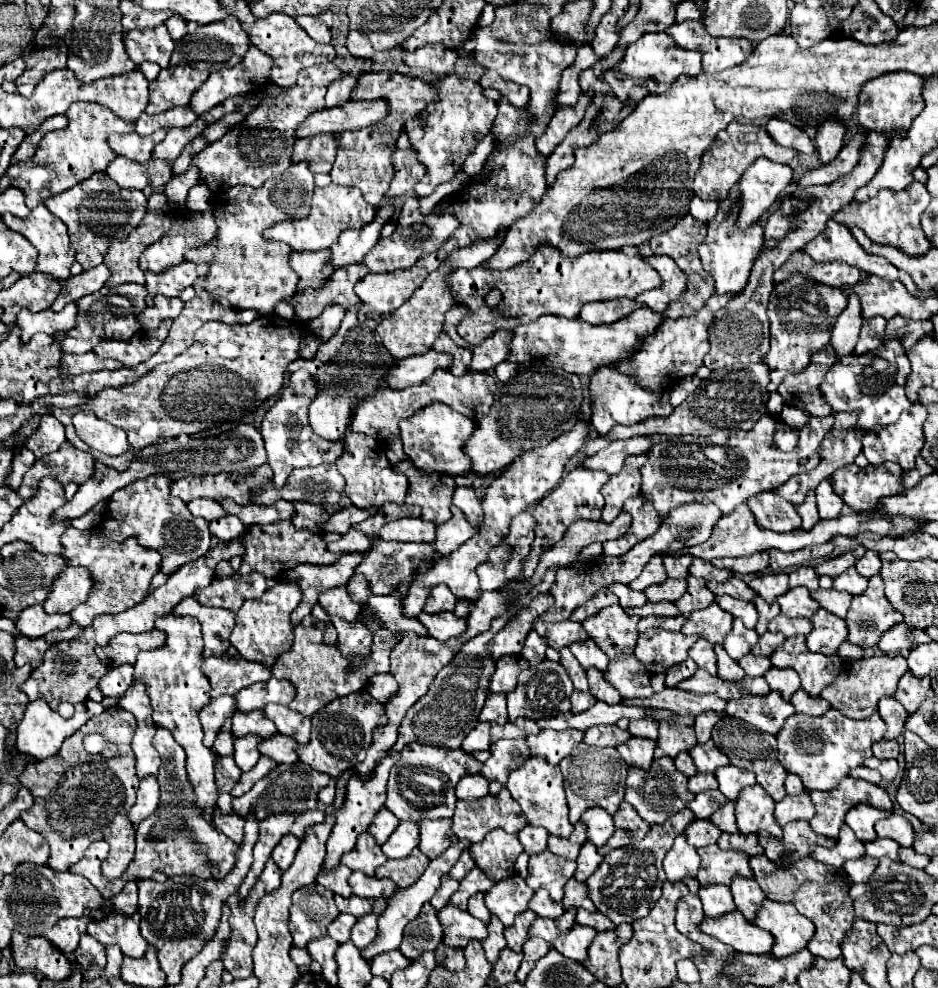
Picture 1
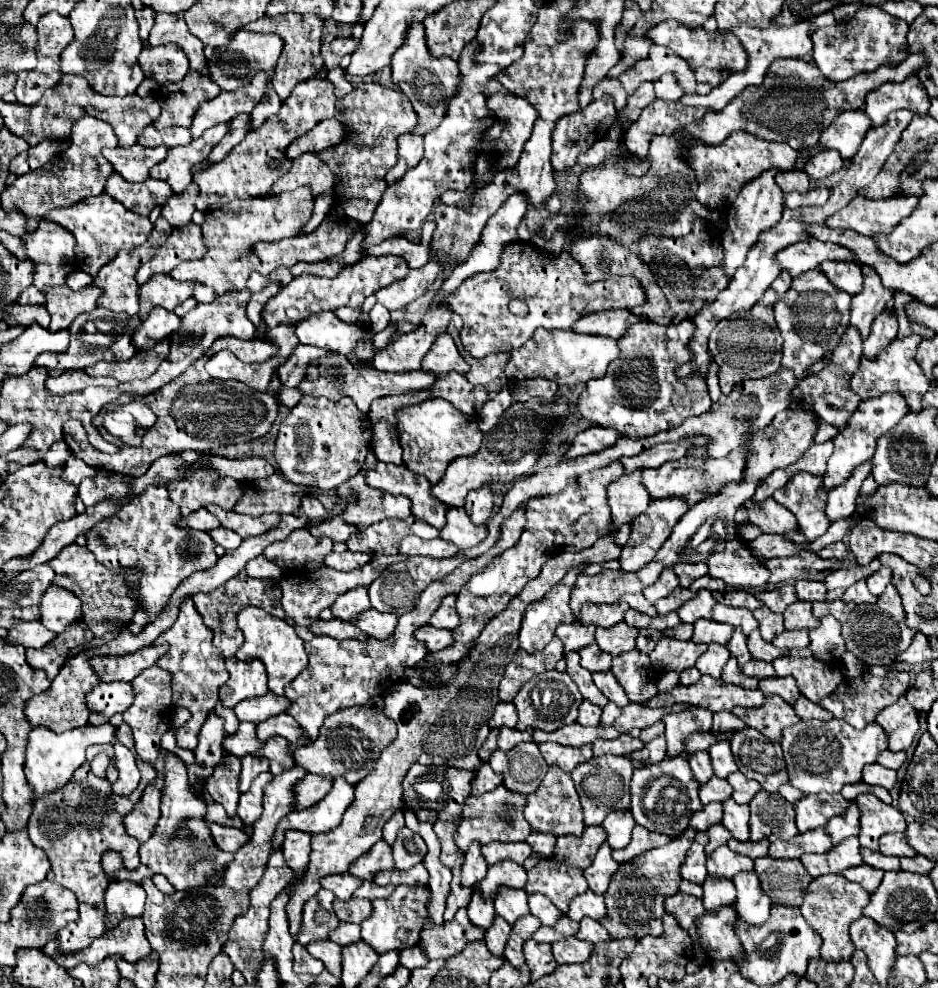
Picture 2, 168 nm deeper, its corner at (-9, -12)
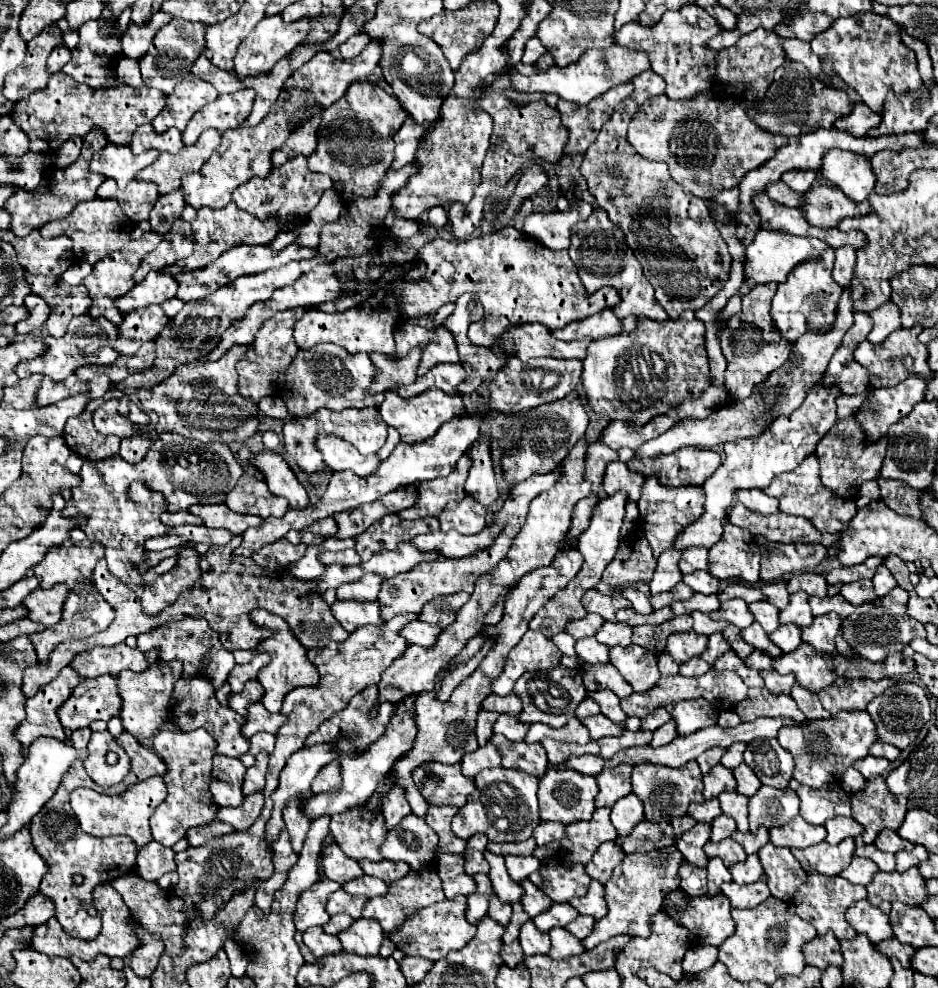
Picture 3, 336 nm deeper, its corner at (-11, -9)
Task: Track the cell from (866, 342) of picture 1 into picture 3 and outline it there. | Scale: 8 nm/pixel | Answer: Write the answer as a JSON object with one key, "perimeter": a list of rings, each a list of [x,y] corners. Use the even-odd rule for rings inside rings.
{"perimeter":[[[893,301],[875,309],[871,313],[871,317],[875,321],[875,327],[873,327],[873,331],[869,333],[867,339],[873,341],[873,343],[885,341],[893,331],[897,331],[901,327],[901,313],[899,313],[899,307]]]}

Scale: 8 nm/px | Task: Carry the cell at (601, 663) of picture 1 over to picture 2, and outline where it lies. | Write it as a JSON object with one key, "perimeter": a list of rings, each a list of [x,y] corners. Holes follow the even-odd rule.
{"perimeter":[[[597,644],[581,648],[579,654],[581,654],[581,666],[587,668],[589,672],[607,672],[607,670],[611,670],[611,656],[607,652],[599,650]]]}

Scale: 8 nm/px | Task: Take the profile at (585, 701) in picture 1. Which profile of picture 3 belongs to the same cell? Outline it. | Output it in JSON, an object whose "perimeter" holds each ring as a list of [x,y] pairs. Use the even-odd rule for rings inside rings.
{"perimeter":[[[585,697],[583,703],[579,703],[579,707],[577,707],[577,711],[575,711],[575,715],[577,715],[579,721],[583,721],[585,717],[595,715],[595,713],[599,713],[599,705],[597,705],[591,697]]]}

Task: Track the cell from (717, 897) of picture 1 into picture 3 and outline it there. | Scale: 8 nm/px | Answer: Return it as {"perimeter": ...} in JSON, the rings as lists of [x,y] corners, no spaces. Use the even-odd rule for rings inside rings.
{"perimeter":[[[709,857],[707,863],[707,885],[709,885],[709,893],[707,895],[717,895],[721,891],[721,883],[731,883],[731,873],[729,869],[723,865],[723,861],[719,861],[719,857]]]}

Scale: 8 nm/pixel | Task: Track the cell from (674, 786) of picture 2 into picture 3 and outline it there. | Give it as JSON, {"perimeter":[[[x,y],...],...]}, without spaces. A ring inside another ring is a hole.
{"perimeter":[[[689,761],[683,769],[671,769],[663,765],[635,765],[633,767],[633,793],[645,805],[645,817],[683,817],[689,803],[703,801],[703,775],[697,761]]]}

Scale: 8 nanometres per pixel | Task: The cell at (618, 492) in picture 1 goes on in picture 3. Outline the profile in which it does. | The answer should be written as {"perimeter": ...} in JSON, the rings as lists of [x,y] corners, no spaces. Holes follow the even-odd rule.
{"perimeter":[[[613,461],[613,463],[609,463],[607,469],[605,469],[603,489],[605,489],[605,493],[609,493],[609,495],[615,493],[617,489],[623,489],[623,491],[627,491],[629,499],[639,501],[643,481],[645,481],[645,477],[643,477],[641,473],[633,473],[633,471],[627,469],[625,463]]]}

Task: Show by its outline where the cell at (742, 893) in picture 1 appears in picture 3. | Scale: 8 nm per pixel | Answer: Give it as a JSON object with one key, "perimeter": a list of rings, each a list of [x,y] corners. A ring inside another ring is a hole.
{"perimeter":[[[747,855],[747,859],[743,863],[729,867],[729,871],[733,875],[733,881],[739,885],[747,885],[751,881],[757,881],[763,875],[763,867],[761,867],[757,855]]]}

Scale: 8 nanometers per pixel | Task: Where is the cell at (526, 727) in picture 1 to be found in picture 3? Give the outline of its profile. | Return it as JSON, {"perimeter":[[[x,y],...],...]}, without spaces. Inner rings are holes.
{"perimeter":[[[499,715],[499,719],[493,725],[493,733],[505,735],[509,741],[523,741],[527,735],[529,725],[521,723],[517,717],[511,715]]]}

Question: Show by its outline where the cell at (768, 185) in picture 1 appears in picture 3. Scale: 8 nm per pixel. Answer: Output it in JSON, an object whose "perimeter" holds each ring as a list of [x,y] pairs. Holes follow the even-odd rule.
{"perimeter":[[[793,169],[793,171],[783,173],[781,181],[783,181],[787,187],[791,187],[793,191],[797,191],[797,193],[805,193],[805,191],[813,185],[815,177],[817,177],[817,173],[815,173],[815,171],[801,171],[801,169]]]}

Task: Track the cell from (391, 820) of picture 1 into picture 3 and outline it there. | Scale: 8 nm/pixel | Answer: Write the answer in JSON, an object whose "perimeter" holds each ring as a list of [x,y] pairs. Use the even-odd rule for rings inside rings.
{"perimeter":[[[399,785],[391,787],[391,791],[385,795],[385,801],[383,801],[383,815],[385,815],[387,829],[393,829],[407,813],[411,813],[411,807],[405,799],[403,787]]]}

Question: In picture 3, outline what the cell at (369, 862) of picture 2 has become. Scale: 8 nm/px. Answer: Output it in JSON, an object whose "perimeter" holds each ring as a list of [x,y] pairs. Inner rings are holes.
{"perimeter":[[[365,803],[353,809],[347,809],[345,813],[331,817],[329,829],[337,845],[343,849],[347,857],[355,861],[381,859],[379,845],[383,837],[387,837],[387,827],[385,827],[381,807],[375,813],[369,813],[365,809]]]}

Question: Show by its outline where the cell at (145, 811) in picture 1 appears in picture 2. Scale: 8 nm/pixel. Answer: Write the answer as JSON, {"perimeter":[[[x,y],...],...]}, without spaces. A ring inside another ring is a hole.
{"perimeter":[[[157,776],[143,792],[137,808],[125,818],[125,828],[129,830],[129,836],[137,838],[139,842],[149,840],[149,832],[153,832],[157,820],[159,820],[159,804],[161,804],[161,788],[163,778]]]}

